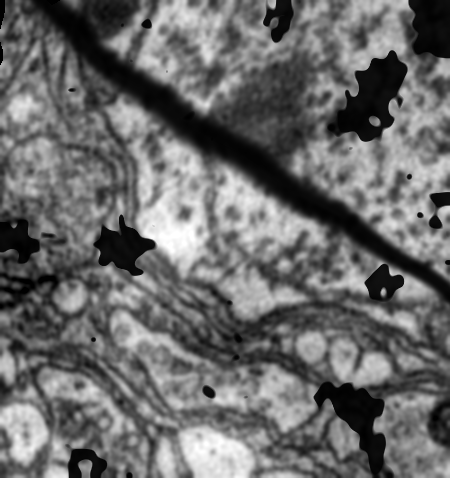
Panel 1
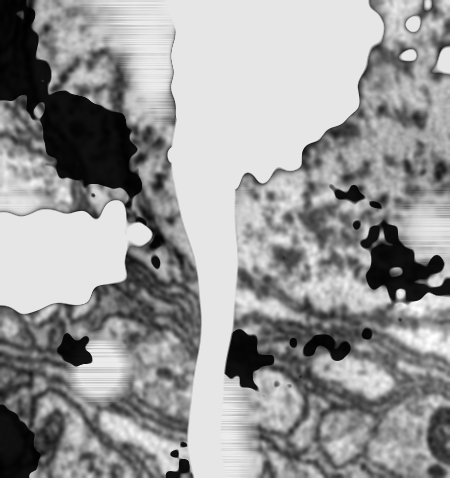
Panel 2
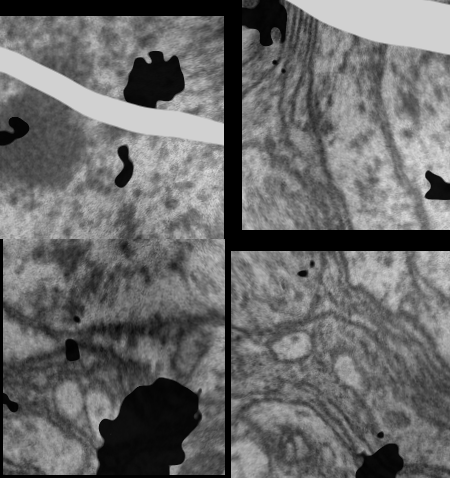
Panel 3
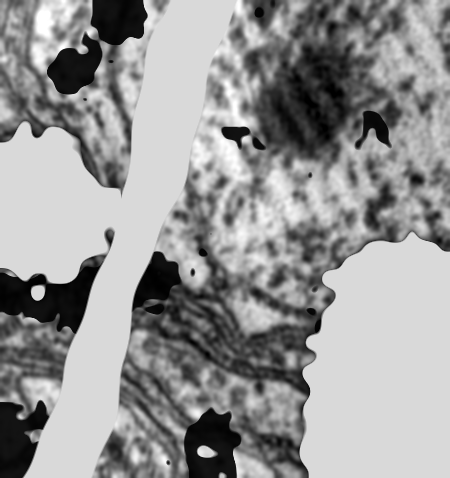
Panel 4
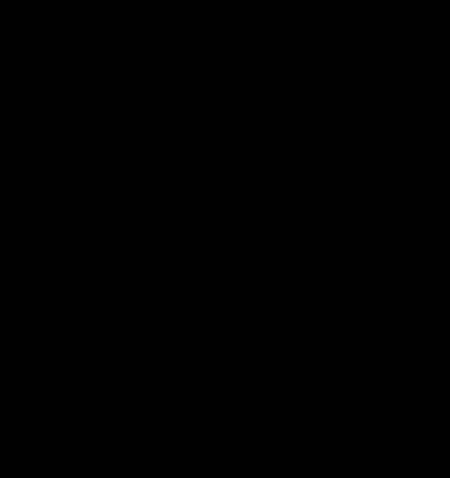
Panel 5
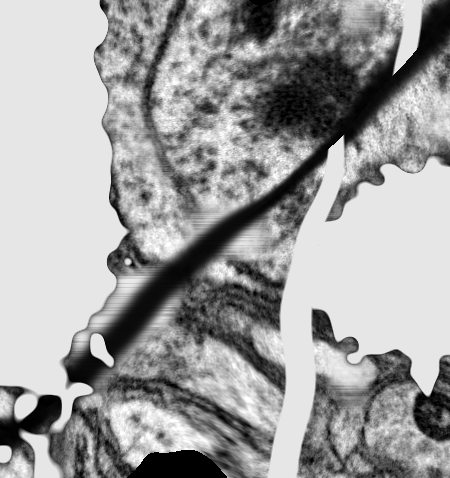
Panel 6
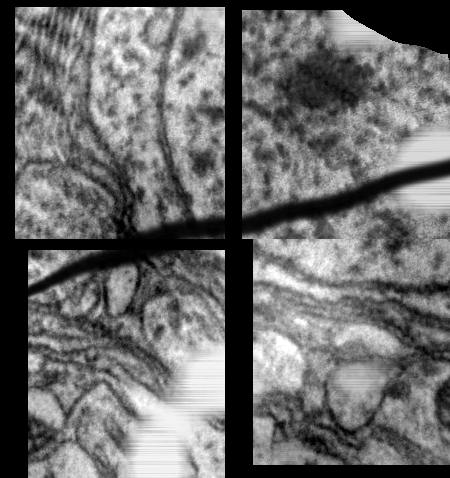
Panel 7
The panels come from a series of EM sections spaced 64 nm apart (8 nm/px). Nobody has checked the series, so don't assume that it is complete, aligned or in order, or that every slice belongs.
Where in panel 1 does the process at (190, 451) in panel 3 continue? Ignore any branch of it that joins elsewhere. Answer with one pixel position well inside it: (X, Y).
(434, 444)

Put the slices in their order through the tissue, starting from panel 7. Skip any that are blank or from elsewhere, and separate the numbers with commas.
7, 2, 6, 4, 1, 3

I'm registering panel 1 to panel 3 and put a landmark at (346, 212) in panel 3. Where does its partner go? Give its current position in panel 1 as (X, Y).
(132, 174)

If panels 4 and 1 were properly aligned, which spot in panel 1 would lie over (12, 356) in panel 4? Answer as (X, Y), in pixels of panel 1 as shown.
(43, 344)

